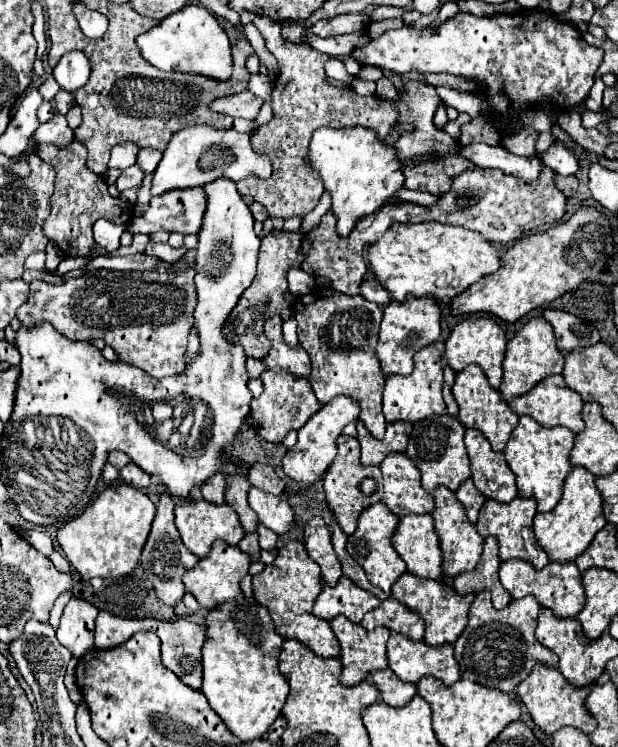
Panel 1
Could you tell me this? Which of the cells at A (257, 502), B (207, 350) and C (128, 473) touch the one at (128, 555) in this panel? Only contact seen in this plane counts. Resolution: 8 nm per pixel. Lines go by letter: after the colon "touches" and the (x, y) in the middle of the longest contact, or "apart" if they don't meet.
A: apart
B: touches (79, 513)
C: touches (132, 486)

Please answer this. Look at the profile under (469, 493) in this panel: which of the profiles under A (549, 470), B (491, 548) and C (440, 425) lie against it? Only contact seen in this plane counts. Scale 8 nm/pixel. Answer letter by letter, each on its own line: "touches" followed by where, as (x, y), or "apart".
A: apart
B: apart
C: touches (462, 484)

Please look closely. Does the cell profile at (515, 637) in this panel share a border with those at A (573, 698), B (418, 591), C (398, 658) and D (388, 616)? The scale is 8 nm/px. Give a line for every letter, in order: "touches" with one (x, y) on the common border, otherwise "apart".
A: touches (531, 671)
B: touches (467, 619)
C: touches (456, 661)
D: apart

